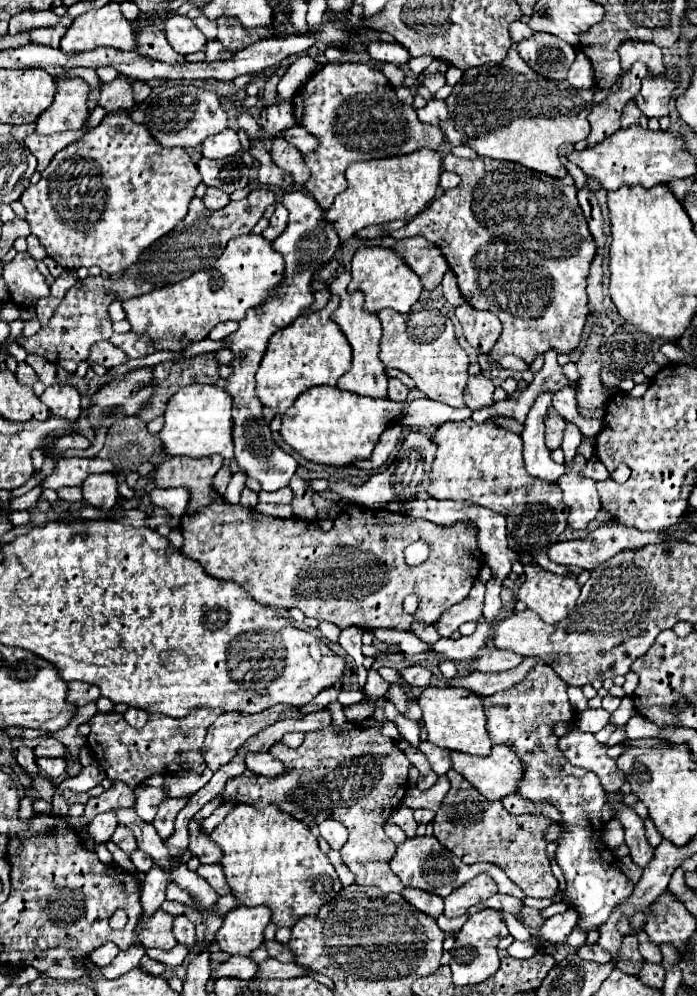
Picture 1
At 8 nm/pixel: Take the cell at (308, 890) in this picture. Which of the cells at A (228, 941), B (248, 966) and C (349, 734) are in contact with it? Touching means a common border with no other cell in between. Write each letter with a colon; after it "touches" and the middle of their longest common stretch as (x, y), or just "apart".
A: touches (258, 905)
B: apart
C: touches (277, 809)

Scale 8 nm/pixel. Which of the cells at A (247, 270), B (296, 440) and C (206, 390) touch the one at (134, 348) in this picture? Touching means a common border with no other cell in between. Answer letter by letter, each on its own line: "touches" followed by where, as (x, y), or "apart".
A: touches (146, 336)
B: apart
C: apart

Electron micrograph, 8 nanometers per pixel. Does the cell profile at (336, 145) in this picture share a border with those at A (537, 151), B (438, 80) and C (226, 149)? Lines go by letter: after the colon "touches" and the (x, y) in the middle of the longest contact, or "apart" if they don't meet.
A: touches (442, 131)
B: apart
C: apart

